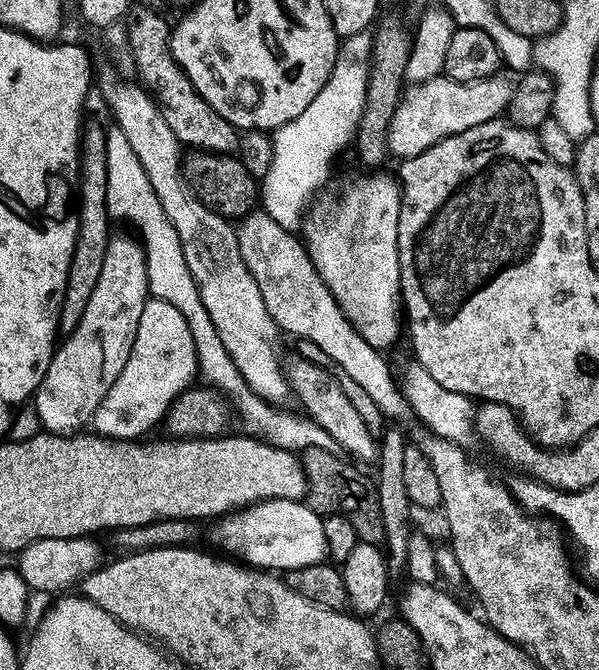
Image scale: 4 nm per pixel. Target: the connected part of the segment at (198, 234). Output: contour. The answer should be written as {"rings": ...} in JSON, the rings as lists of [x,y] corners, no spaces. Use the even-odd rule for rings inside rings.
{"rings":[[[115,71],[99,73],[98,88],[104,91],[104,100],[113,112],[115,125],[125,132],[138,161],[157,195],[163,210],[181,238],[182,253],[193,280],[200,288],[202,302],[210,314],[218,334],[230,358],[237,364],[245,382],[263,400],[280,406],[290,396],[288,378],[284,375],[282,359],[276,353],[278,329],[262,302],[258,282],[250,274],[246,262],[242,262],[242,250],[238,250],[238,238],[233,221],[220,216],[212,207],[204,204],[184,177],[182,145],[170,130],[160,107],[148,95],[148,89],[139,83],[119,80]]]}

